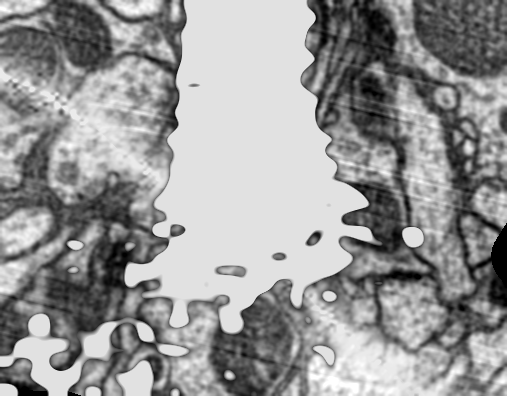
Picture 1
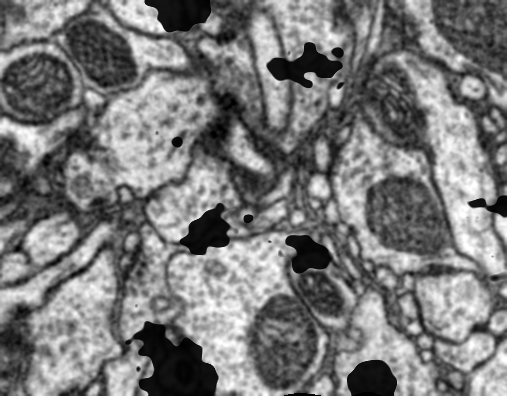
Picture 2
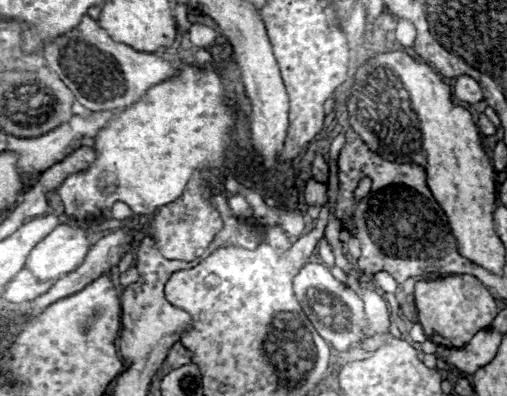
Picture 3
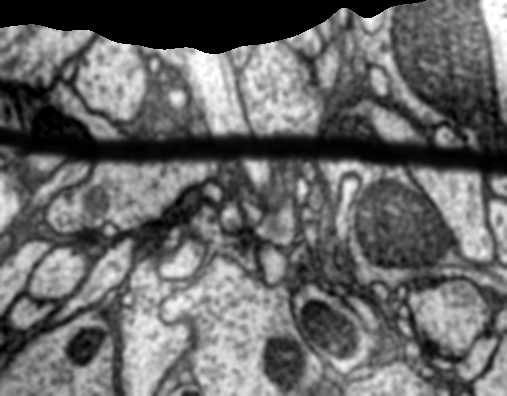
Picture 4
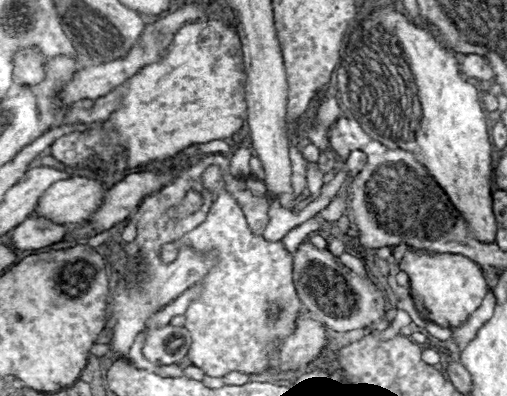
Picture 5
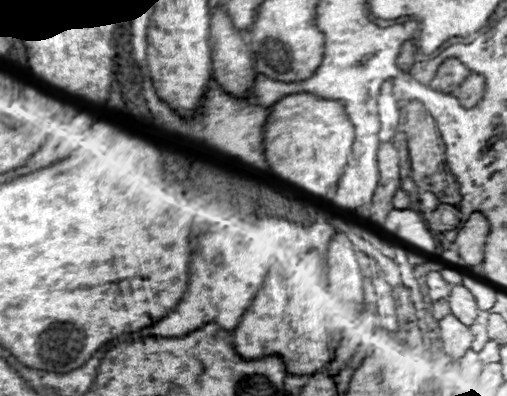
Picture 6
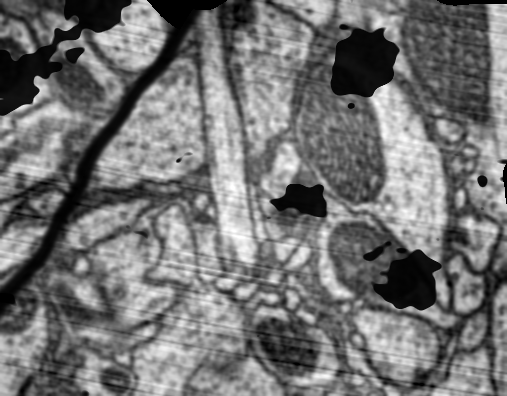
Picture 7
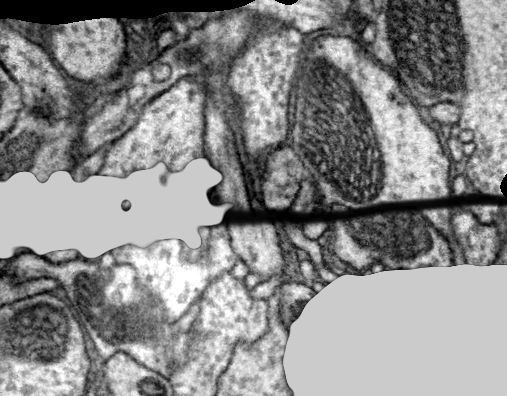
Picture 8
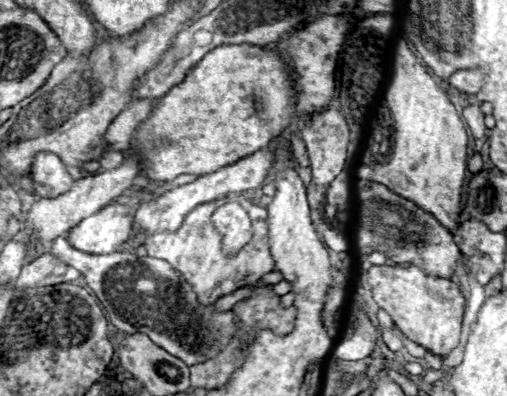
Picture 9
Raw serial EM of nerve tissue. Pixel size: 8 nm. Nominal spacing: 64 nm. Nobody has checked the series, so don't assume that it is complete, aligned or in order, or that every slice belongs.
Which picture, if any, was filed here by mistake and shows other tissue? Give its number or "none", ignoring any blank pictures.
6

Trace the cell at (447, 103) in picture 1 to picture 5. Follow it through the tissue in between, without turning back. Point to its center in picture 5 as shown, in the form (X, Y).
(476, 67)

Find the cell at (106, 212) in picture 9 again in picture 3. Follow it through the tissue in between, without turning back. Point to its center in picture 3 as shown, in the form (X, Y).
(64, 251)

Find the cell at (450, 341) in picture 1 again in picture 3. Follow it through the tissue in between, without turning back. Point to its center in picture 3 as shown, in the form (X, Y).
(506, 321)

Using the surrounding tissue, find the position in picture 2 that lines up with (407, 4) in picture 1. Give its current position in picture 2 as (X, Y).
(425, 1)

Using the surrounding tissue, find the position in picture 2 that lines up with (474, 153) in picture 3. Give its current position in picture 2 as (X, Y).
(477, 149)

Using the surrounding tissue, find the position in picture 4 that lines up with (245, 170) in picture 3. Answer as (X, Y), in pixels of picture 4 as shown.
(233, 174)

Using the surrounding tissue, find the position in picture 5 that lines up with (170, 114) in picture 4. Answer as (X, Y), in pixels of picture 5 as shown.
(202, 11)

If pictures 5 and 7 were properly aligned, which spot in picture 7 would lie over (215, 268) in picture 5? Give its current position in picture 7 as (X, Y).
(166, 312)

